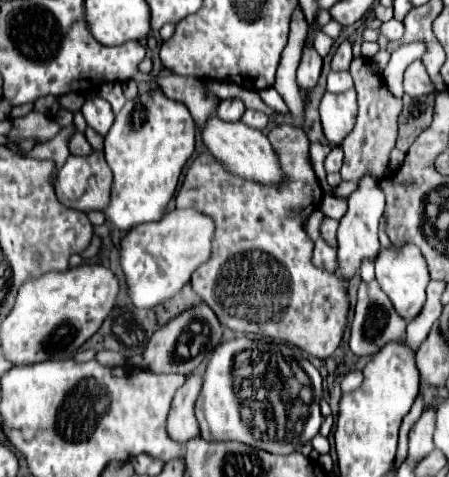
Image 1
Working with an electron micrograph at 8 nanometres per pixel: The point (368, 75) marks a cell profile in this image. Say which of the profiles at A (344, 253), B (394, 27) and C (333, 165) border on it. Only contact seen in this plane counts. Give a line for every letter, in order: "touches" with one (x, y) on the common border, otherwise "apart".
A: touches (368, 174)
B: apart
C: touches (342, 158)

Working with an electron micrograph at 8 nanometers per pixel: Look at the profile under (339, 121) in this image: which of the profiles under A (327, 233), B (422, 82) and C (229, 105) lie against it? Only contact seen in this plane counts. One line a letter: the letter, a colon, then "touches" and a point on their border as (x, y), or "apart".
A: apart
B: apart
C: apart

